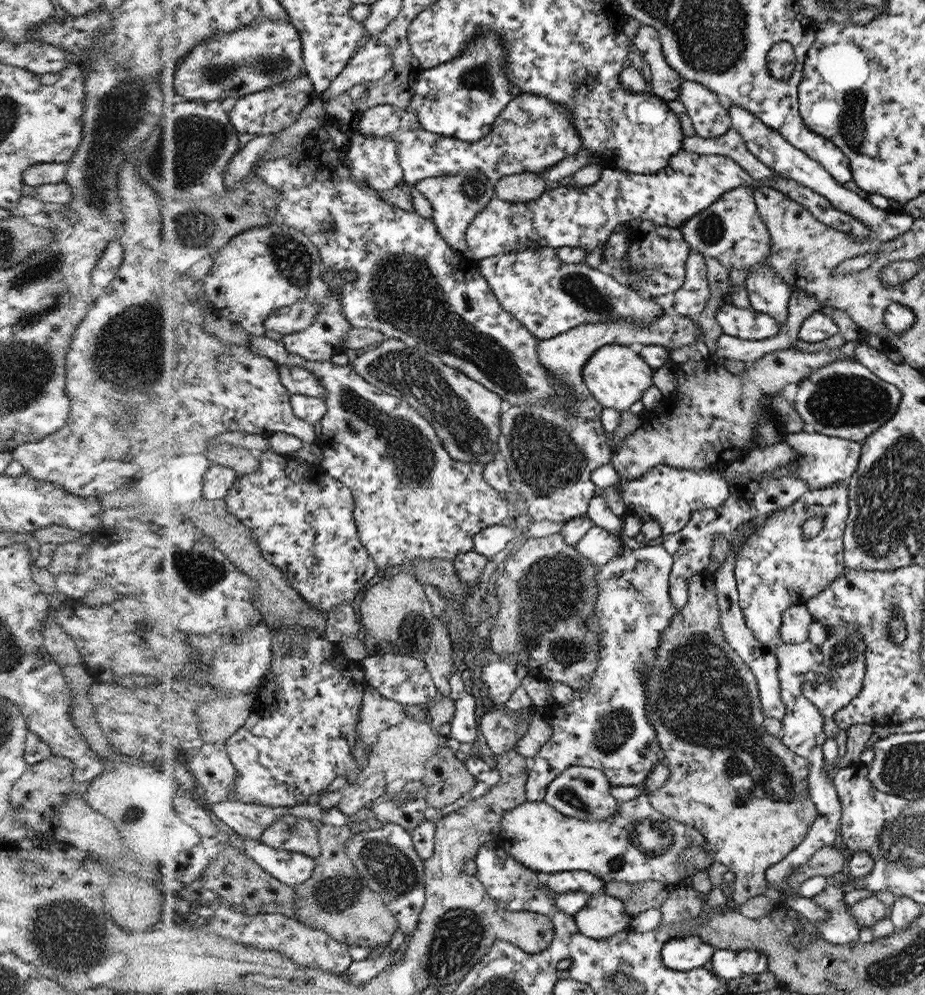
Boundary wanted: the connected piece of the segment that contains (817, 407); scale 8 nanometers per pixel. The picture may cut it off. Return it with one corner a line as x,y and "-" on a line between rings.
844,359
816,369
810,377
800,381
793,407
805,424
813,426
816,433
862,443
868,437
871,437
871,434
876,432
877,429
881,429
894,418
899,411
899,402
901,400
902,391
899,387
881,379
879,375
871,371
863,363
852,359

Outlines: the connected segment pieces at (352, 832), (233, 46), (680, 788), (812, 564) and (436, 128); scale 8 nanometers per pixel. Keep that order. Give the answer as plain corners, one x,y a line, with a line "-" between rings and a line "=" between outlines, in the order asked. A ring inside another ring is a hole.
369,817
365,821
354,821
342,826
325,824
320,829
323,853
317,859
315,875
305,884
294,886
298,892
298,899
294,901
296,919
314,929
327,931
348,945
380,947
390,943
400,930
400,920
384,902
382,894
375,894
347,851
351,838
384,825
376,817
=
260,17
231,33
220,33
201,42
180,62
175,77
166,72
159,78
165,88
173,88
180,100
223,101
274,88
286,81
308,75
305,61
304,39
293,22
=
704,570
693,574
689,580
689,597
686,604
677,612
674,620
668,629
663,630
660,638
659,648
655,650
655,661
649,668
650,672
645,672
645,682
647,682
647,710
648,717
654,725
659,742
662,745
663,758
654,765
651,773
645,778
642,784
646,791
650,793
651,802
655,809
668,818
673,818
678,822
696,827
707,839
707,851
713,856
713,860
726,866
730,872
734,872
734,880
725,887
728,898
738,905
744,904
754,896
766,894
765,872
773,864
780,862
789,852
792,852
800,844
812,822
816,820
816,807
806,790
807,777
810,772
810,763
801,756
794,754
781,740
779,736
768,734
763,727
765,715
763,714
762,702
759,696
758,683
755,673
747,665
741,656
735,651
726,639
726,635
721,625
719,598
714,583
714,573
=
840,482
830,488
822,490
808,490
785,509
770,513
767,517
756,518
750,521
759,521
759,528
744,541
738,550
738,558
734,569
734,576
739,592
739,605
745,618
745,623
754,636
769,650
781,644
781,631
783,613
792,605
804,607
806,601
822,593
831,582
834,582
845,570
843,560
843,534
846,532
847,518
850,516
850,491
846,483
-
816,516
823,516
823,529
808,540
802,538
802,525
806,520
=
493,30
480,35
475,45
464,52
462,57
456,57
452,62
440,65
436,68
423,70
415,82
414,94
410,108
414,110
414,120
434,134
444,135
449,139
461,139
463,142
476,142
491,132
496,117
515,97
519,96
519,88
516,88
511,80
508,80
506,59
507,48
501,36

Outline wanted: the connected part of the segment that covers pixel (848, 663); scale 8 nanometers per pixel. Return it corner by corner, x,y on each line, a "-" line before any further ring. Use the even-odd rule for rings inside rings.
838,625
827,629
827,640
820,646
823,652
823,664
831,668
828,680
814,684
804,681
802,685
803,696
820,711
824,719
823,729
828,737
836,737
840,727
835,723
835,713
842,710
862,692
863,682
867,672
867,643
863,641
861,630
850,625

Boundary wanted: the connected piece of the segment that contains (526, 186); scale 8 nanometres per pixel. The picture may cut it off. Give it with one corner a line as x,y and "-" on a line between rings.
537,172
509,174
494,183
495,196
511,203
538,199
546,190
546,183

